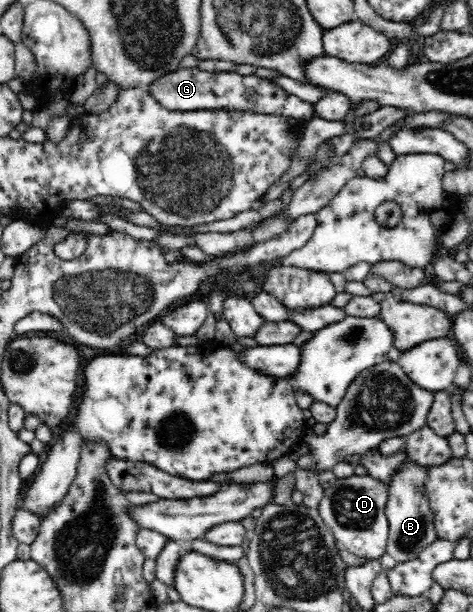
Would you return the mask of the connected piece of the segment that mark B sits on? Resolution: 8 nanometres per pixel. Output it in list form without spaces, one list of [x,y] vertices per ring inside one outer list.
[[[407,455],[403,461],[403,467],[399,467],[395,477],[387,483],[385,515],[389,520],[389,529],[386,552],[397,562],[417,559],[417,556],[438,538],[434,526],[434,515],[424,494],[425,480],[426,466],[413,463]]]

